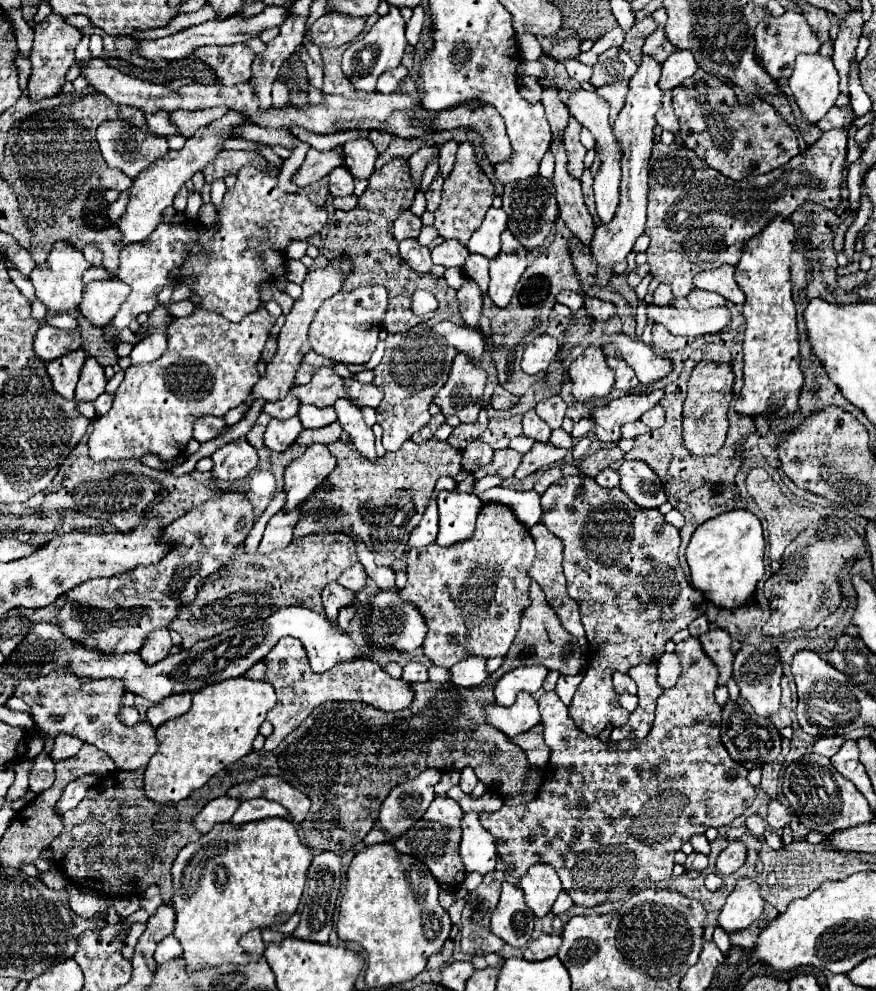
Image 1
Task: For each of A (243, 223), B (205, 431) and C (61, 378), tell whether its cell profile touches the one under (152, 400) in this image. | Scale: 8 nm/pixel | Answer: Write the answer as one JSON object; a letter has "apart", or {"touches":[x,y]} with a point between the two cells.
{"A":{"touches":[224,316]},"B":{"touches":[200,417]},"C":"apart"}

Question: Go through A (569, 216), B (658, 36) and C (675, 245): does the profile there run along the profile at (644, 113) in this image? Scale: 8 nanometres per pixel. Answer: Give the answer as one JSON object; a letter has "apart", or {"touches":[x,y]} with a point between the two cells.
{"A":{"touches":[593,236]},"B":{"touches":[654,58]},"C":{"touches":[648,187]}}

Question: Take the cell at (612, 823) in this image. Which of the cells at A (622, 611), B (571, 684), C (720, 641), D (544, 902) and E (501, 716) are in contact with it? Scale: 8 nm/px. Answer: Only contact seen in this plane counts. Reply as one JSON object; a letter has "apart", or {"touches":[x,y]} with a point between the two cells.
{"A":{"touches":[578,726]},"B":{"touches":[560,699]},"C":{"touches":[710,659]},"D":{"touches":[552,867]},"E":{"touches":[539,711]}}

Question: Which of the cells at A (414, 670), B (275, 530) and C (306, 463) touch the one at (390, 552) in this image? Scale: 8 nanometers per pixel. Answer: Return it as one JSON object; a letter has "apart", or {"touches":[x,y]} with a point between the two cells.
{"A":"apart","B":{"touches":[298,520]},"C":{"touches":[331,456]}}

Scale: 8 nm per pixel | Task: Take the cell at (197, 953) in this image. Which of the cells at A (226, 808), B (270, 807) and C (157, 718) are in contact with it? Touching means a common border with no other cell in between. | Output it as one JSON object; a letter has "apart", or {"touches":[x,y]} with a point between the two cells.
{"A":{"touches":[215,825]},"B":{"touches":[259,819]},"C":"apart"}

